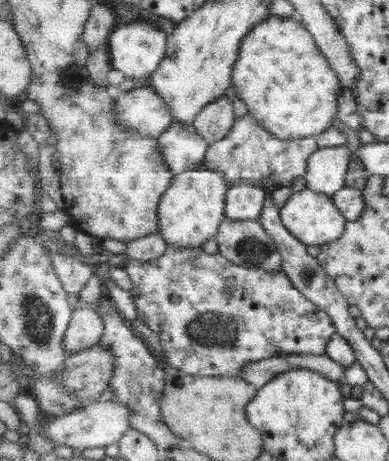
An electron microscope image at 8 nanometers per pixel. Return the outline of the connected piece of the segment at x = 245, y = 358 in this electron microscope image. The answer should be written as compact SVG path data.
M173 247L167 248L167 251L158 258L151 261L139 261L138 259L128 259L124 263L128 274L132 278L133 290L130 292L135 300L139 318L152 331L158 334L160 345L164 350L164 355L168 361L168 366L179 369L191 376L198 377L240 377L242 369L250 363L279 357L280 355L292 354L313 354L323 355L327 353L328 343L336 332L336 325L333 323L332 317L321 309L319 305L315 305L305 297L304 293L292 283L292 279L283 271L281 273L271 273L271 271L259 270L257 268L246 268L242 265L233 263L228 257L221 253L207 253L202 247Z

